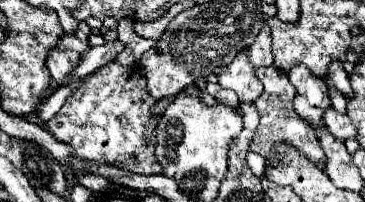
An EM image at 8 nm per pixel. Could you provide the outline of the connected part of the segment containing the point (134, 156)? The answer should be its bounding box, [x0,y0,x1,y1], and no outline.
[47,63,161,175]

